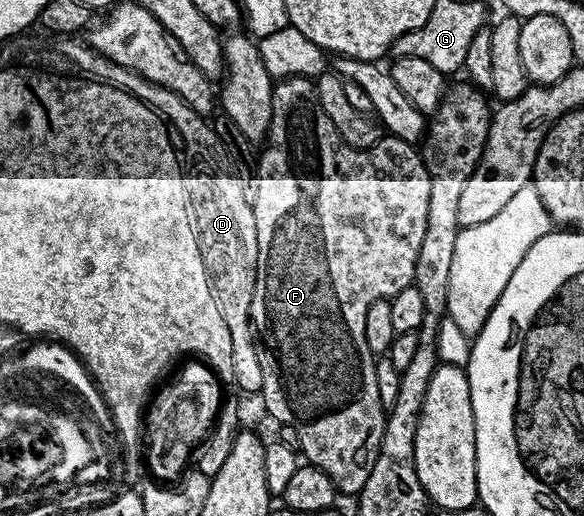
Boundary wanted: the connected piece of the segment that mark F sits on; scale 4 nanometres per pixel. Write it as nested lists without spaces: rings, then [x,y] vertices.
[[[288,77],[275,84],[270,132],[266,134],[262,147],[256,161],[258,186],[252,189],[258,266],[256,267],[256,291],[252,291],[250,308],[250,324],[253,336],[256,338],[260,371],[264,371],[260,400],[266,404],[267,411],[278,420],[279,426],[290,425],[296,431],[296,435],[300,435],[298,449],[301,456],[309,464],[324,471],[324,475],[332,479],[335,490],[339,494],[357,495],[364,487],[364,483],[368,483],[368,475],[372,475],[372,467],[376,463],[380,443],[384,439],[388,412],[387,406],[383,405],[380,399],[380,390],[376,387],[376,355],[368,347],[368,339],[364,339],[364,315],[368,315],[368,307],[372,307],[374,301],[395,297],[400,291],[414,284],[420,245],[424,243],[424,233],[428,231],[428,203],[432,196],[432,179],[426,169],[423,154],[419,150],[417,153],[414,150],[417,148],[409,141],[401,141],[399,137],[386,135],[367,149],[357,149],[349,145],[338,134],[336,127],[332,127],[332,119],[324,115],[318,102],[315,82],[308,77]]]

